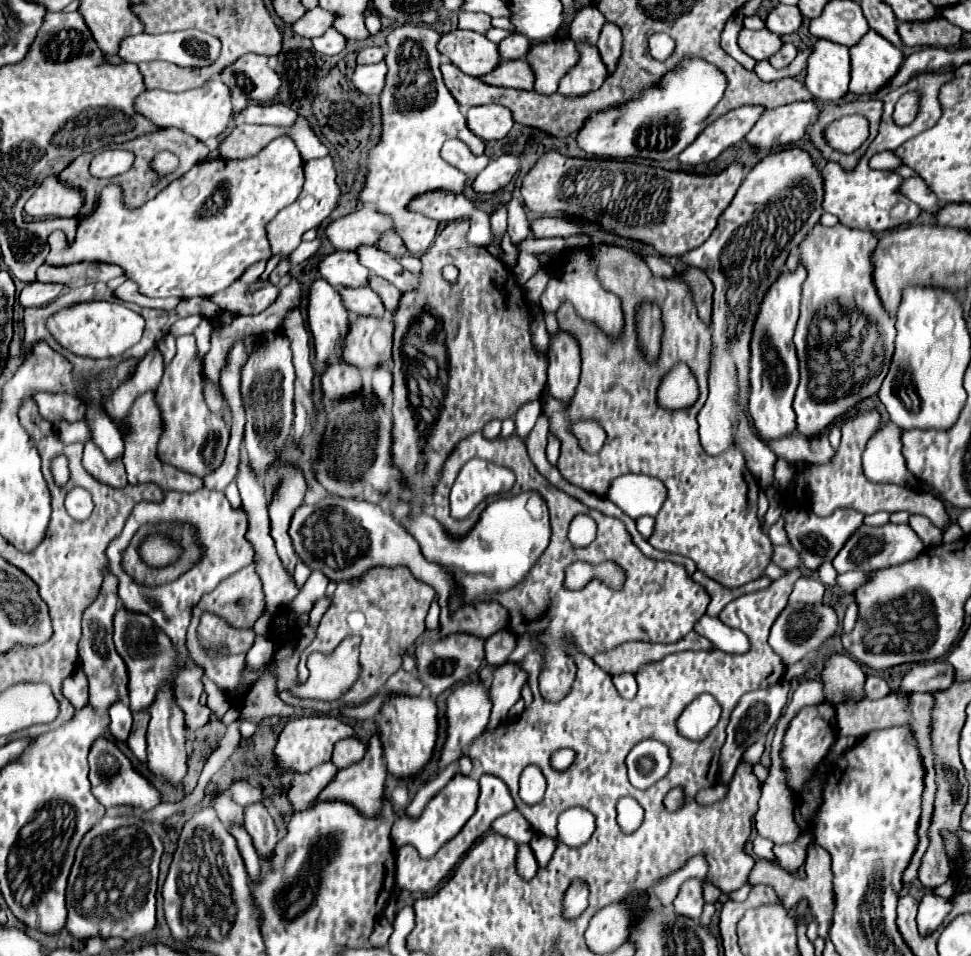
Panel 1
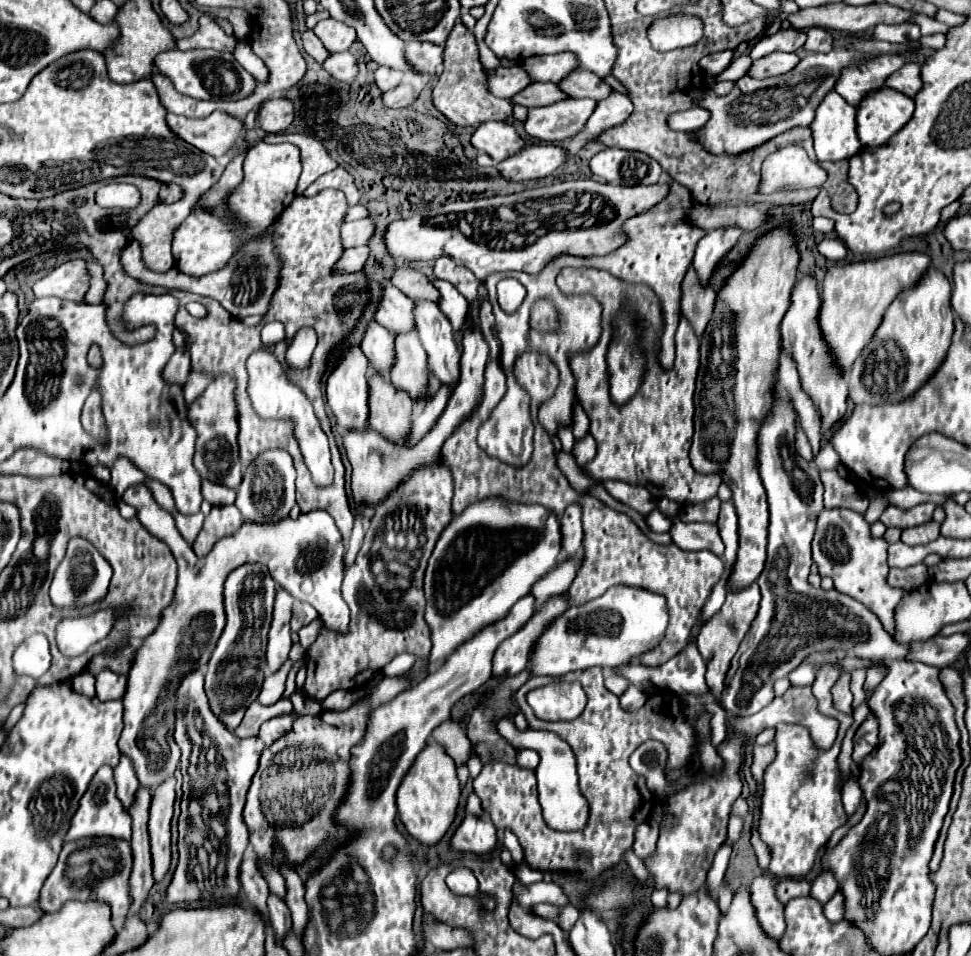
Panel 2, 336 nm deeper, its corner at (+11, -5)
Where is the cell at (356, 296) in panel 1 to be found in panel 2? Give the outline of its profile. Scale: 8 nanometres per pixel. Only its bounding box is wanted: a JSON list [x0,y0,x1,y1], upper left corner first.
[361,321,393,377]

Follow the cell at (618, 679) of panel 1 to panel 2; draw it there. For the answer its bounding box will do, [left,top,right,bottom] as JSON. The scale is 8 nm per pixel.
[619,685,645,711]

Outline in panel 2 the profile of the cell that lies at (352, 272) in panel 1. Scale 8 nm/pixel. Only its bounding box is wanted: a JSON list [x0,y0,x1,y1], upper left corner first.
[375,283,413,333]

